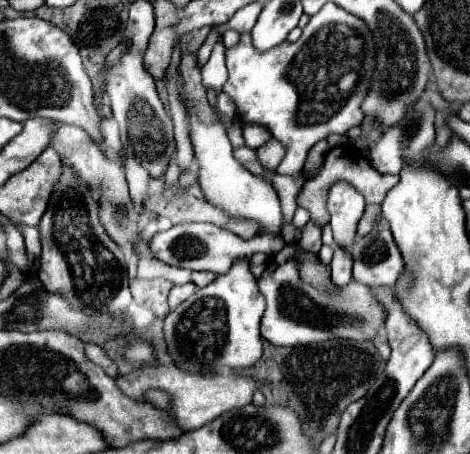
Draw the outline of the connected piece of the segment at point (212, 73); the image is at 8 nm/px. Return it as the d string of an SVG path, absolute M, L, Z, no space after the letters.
M219 39L219 41L215 43L209 61L207 61L207 63L203 65L203 69L201 69L201 75L203 75L203 85L205 85L205 89L215 89L215 93L221 91L221 85L225 83L225 77L227 77L223 39Z

